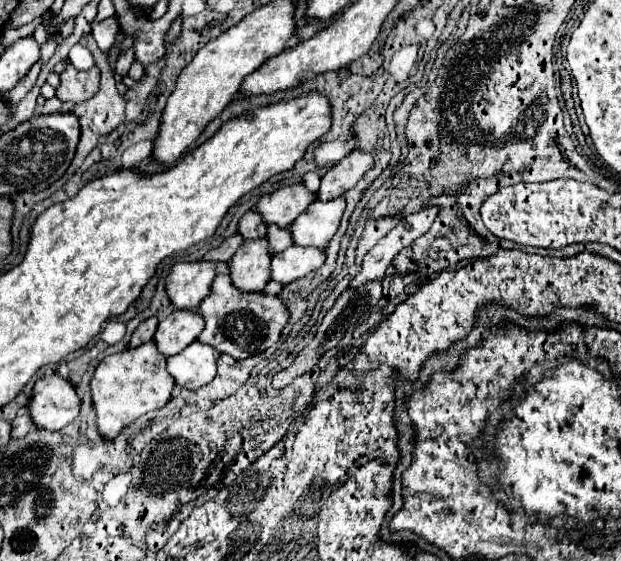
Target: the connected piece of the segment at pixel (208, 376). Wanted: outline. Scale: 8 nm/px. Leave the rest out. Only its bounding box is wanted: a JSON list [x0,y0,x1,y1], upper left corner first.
[168,341,220,391]

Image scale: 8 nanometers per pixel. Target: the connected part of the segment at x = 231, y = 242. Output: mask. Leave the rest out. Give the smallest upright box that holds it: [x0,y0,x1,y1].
[204,233,244,261]

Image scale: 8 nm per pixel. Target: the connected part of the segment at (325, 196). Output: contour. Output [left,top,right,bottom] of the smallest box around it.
[318,151,374,201]

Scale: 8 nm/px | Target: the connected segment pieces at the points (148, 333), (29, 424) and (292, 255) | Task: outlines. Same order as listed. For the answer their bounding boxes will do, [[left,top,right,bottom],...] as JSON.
[[130,317,158,347],[12,411,34,439],[272,245,326,283]]

